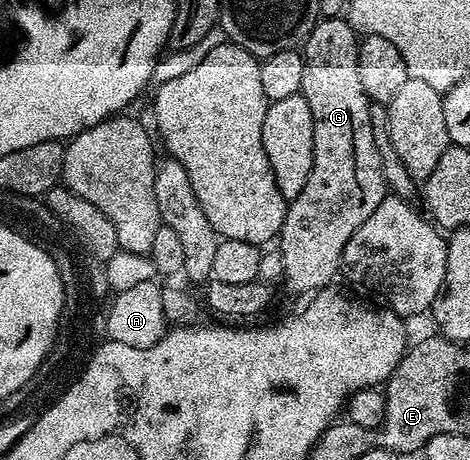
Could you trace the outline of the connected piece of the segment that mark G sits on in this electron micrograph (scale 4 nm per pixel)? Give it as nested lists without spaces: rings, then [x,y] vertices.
[[[321,18],[309,29],[303,40],[303,86],[300,95],[307,98],[311,106],[311,118],[315,126],[315,150],[311,162],[311,175],[303,185],[303,190],[294,200],[288,201],[285,221],[279,237],[279,251],[283,258],[283,285],[293,296],[304,292],[316,293],[324,289],[341,272],[341,259],[351,234],[375,214],[375,206],[383,202],[387,195],[385,179],[381,173],[379,154],[375,150],[375,134],[371,130],[369,95],[363,90],[363,81],[359,79],[358,33],[345,18]]]

